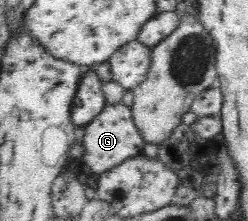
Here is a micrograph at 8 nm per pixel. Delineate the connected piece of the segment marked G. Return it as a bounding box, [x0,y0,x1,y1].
[80,101,148,176]

